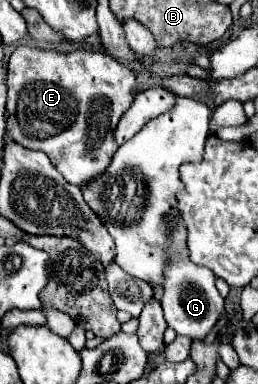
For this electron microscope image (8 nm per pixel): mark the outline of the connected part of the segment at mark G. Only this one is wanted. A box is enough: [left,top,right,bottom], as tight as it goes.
[162,258,224,340]

